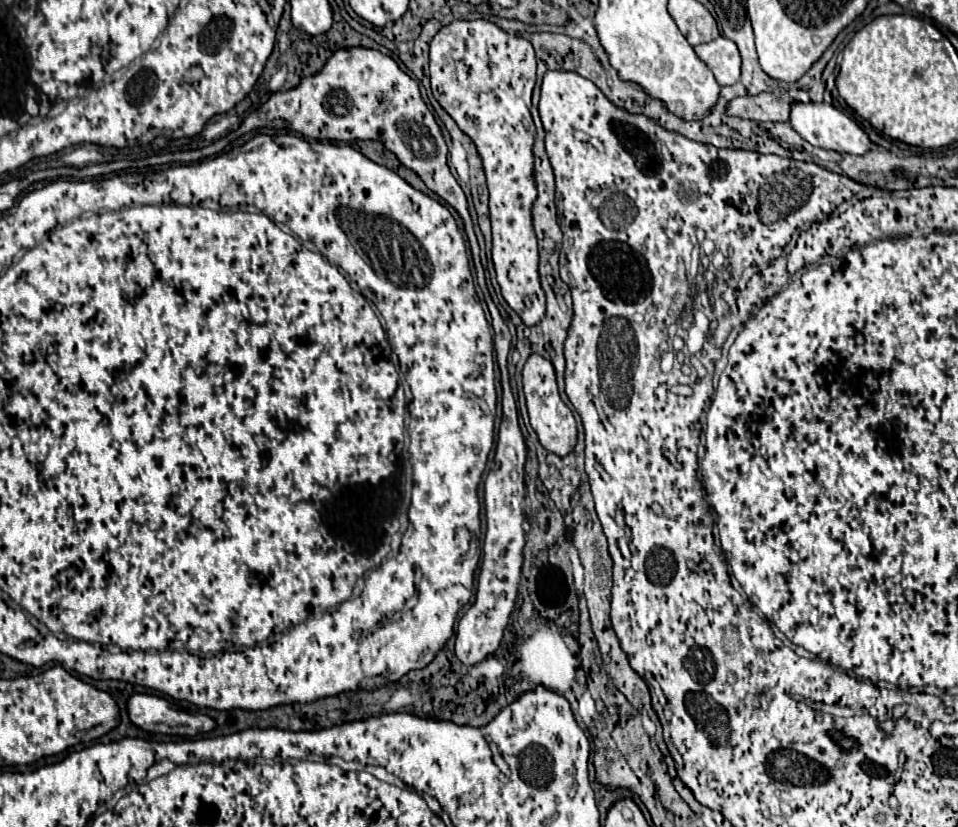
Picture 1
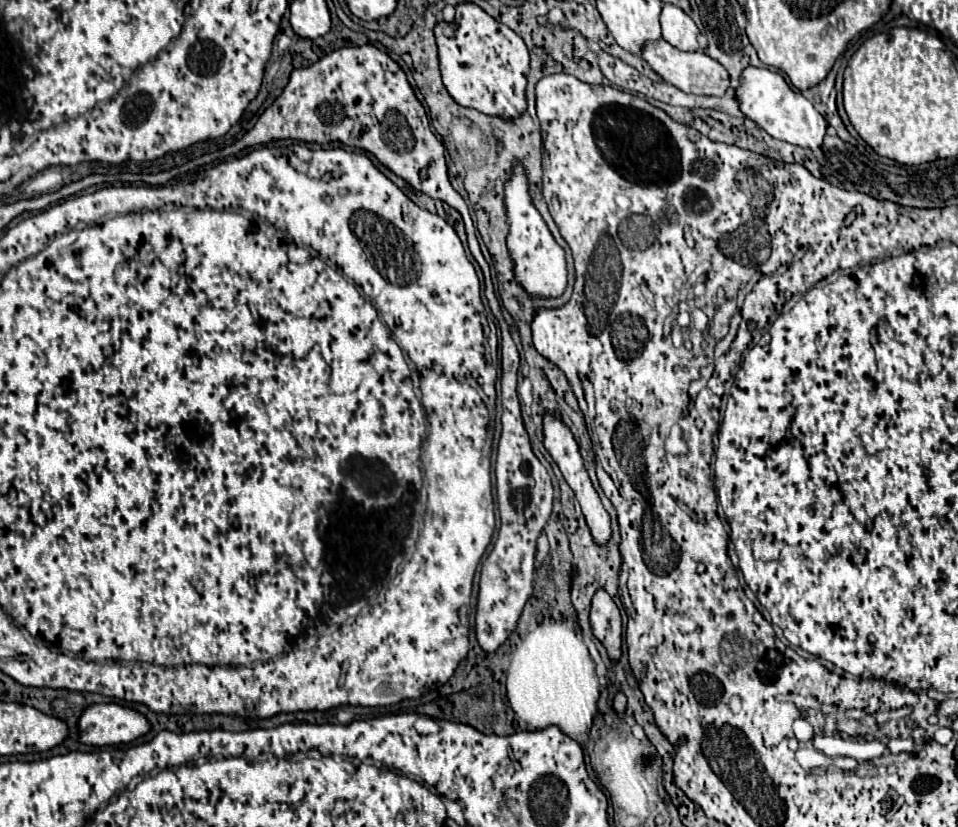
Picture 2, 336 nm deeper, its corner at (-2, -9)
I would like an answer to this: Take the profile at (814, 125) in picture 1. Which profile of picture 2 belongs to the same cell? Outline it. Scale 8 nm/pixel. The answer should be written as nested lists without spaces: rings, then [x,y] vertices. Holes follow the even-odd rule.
[[[747,68],[741,76],[741,88],[737,88],[735,94],[745,116],[755,120],[769,136],[801,148],[819,148],[823,144],[829,126],[827,120],[801,92],[793,90],[779,72],[769,68]]]

